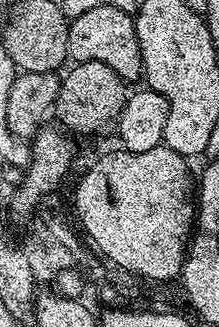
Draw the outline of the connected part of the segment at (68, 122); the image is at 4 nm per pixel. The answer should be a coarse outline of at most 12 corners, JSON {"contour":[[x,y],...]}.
{"contour":[[102,61],[72,63],[54,115],[73,136],[115,128],[129,84]]}

